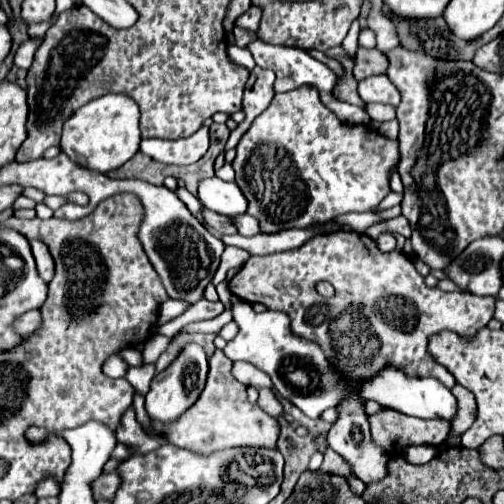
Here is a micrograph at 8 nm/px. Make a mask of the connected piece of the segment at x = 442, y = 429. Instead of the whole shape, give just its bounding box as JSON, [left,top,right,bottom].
[370,410,450,456]

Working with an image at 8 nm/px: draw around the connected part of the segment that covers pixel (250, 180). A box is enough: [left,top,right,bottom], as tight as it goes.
[232,86,400,234]

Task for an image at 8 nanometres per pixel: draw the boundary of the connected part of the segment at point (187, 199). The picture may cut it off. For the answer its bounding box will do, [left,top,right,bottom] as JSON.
[176,188,202,214]

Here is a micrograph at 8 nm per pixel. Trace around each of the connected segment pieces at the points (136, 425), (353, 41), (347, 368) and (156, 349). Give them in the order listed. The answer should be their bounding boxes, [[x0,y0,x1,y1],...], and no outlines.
[[116,406,160,454],[342,17,359,56],[228,230,496,392],[142,334,170,364]]

